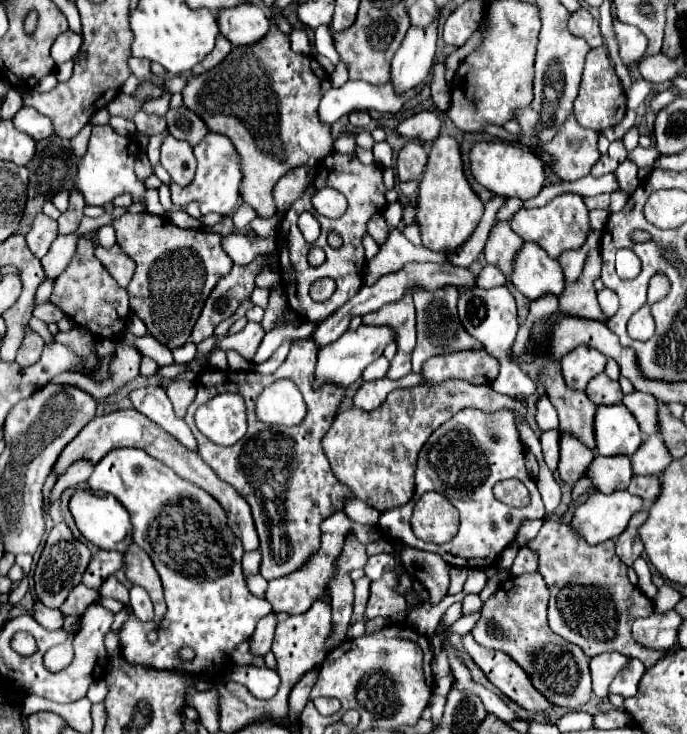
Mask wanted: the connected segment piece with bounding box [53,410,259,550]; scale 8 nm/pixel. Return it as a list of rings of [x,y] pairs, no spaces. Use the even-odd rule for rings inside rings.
[[[117,410],[117,412],[111,412],[107,416],[97,416],[93,418],[69,444],[67,448],[61,452],[57,464],[55,464],[55,472],[57,474],[63,474],[67,470],[67,466],[79,458],[89,458],[93,464],[99,462],[99,458],[103,458],[111,448],[123,448],[123,446],[129,446],[129,448],[141,448],[145,450],[147,454],[151,454],[153,458],[161,460],[163,464],[167,464],[169,468],[173,468],[181,478],[185,480],[191,480],[193,484],[201,486],[203,490],[207,490],[211,496],[215,496],[215,500],[219,500],[219,504],[223,506],[223,510],[227,512],[227,524],[233,520],[237,524],[237,520],[243,518],[243,528],[239,526],[239,534],[235,530],[235,526],[231,528],[235,536],[239,536],[239,540],[243,542],[243,548],[245,550],[255,550],[259,546],[259,538],[257,538],[257,532],[255,532],[255,524],[253,524],[253,516],[251,516],[251,506],[247,504],[247,500],[243,500],[235,488],[231,488],[231,484],[223,484],[223,480],[219,480],[219,476],[215,476],[213,468],[209,468],[207,464],[203,464],[201,456],[197,452],[191,452],[187,448],[183,448],[183,444],[179,444],[169,432],[165,432],[163,428],[159,428],[155,422],[147,420],[141,412],[137,410]]]

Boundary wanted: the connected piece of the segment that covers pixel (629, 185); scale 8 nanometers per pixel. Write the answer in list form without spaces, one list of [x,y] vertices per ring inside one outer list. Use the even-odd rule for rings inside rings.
[[[625,160],[619,164],[619,168],[615,170],[615,178],[617,178],[617,184],[619,184],[619,190],[631,194],[637,186],[639,186],[639,180],[637,180],[637,164],[631,162],[631,160]]]

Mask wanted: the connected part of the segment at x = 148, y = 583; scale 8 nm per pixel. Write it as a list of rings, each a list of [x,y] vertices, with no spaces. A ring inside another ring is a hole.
[[[131,544],[127,548],[125,556],[125,576],[133,586],[141,586],[149,592],[153,606],[155,606],[155,622],[159,622],[159,616],[163,616],[163,612],[167,612],[165,600],[163,600],[163,586],[159,580],[157,570],[153,568],[151,558],[137,546]]]

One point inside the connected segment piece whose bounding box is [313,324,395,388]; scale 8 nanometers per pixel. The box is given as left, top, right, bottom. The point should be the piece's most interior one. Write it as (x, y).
(341, 363)

